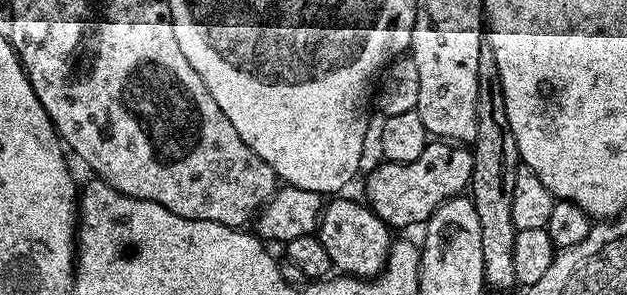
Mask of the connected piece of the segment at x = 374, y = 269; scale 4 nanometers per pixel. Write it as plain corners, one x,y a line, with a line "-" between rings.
334,195
325,202
316,236
320,243
324,243
324,251
328,251
328,259
332,259
334,269
339,274
373,279
386,268
392,230
370,210
369,205
342,196
346,195

